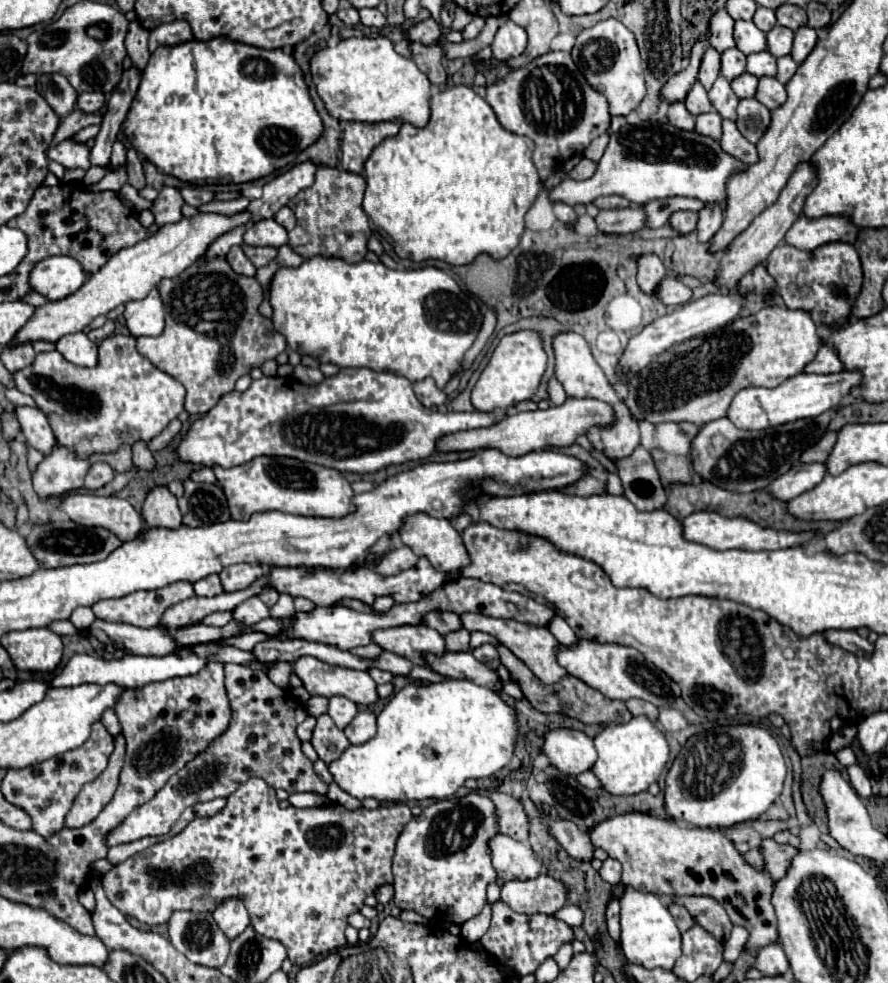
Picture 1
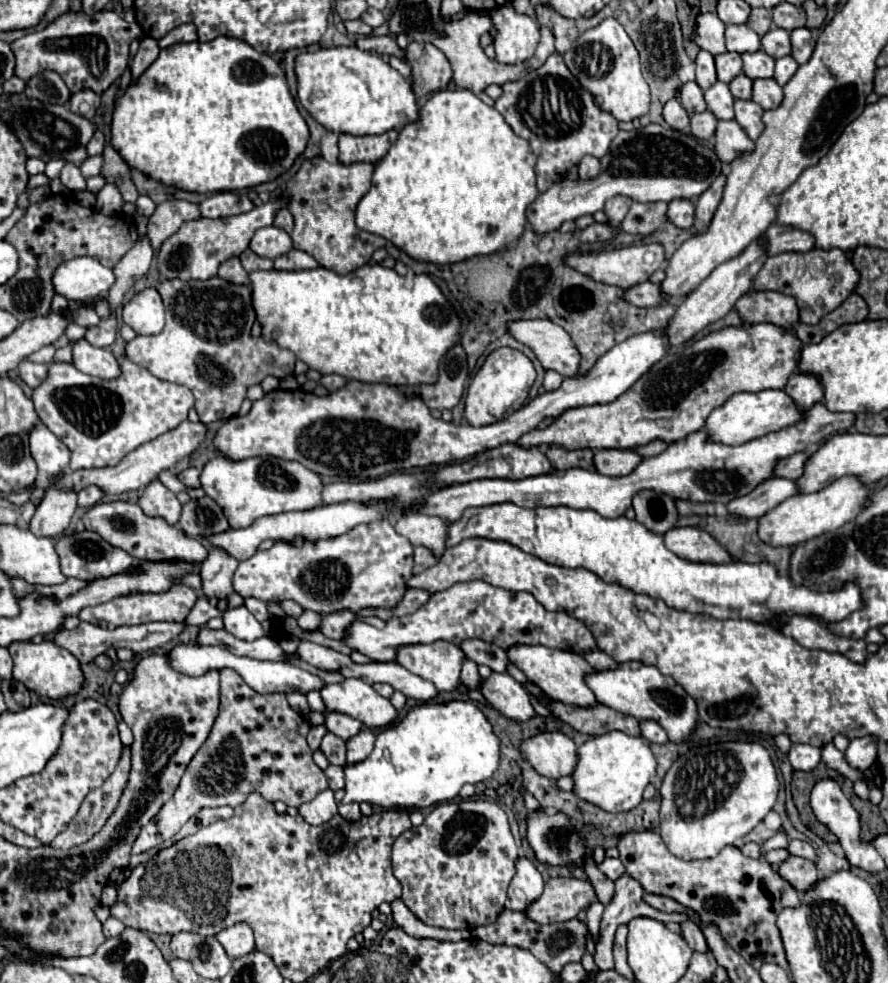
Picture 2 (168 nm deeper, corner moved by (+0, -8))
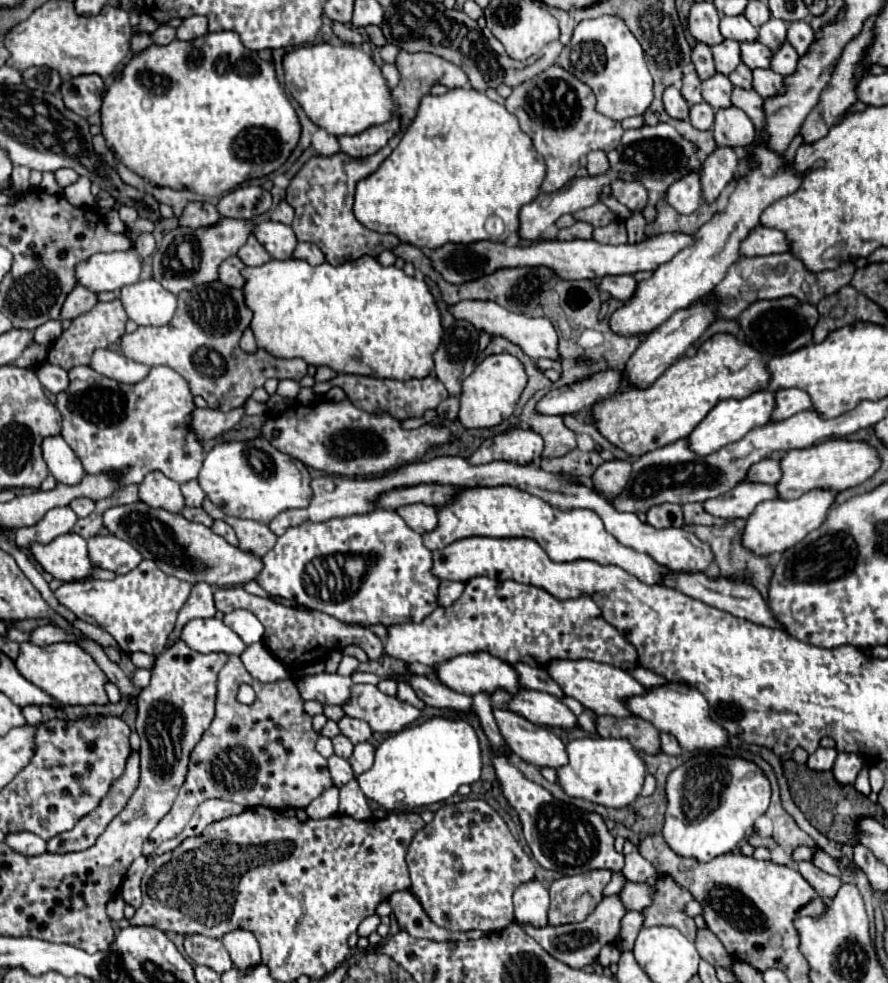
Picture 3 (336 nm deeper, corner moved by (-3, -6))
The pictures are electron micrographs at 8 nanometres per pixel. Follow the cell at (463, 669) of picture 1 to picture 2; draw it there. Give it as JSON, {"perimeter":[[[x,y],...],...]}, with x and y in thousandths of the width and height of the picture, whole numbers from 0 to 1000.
{"perimeter":[[[555,684],[551,690],[544,690],[539,704],[557,722],[575,732],[591,734],[602,726],[591,700],[569,684]]]}

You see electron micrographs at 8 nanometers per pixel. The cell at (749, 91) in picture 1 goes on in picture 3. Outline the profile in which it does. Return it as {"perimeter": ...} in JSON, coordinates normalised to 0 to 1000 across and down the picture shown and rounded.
{"perimeter":[[[831,65],[820,79],[831,90],[847,90],[847,71],[840,65]]]}

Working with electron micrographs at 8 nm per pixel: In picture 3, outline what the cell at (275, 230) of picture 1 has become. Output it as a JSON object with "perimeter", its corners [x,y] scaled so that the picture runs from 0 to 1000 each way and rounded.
{"perimeter":[[[295,226],[286,232],[286,238],[291,246],[302,254],[302,258],[311,264],[322,264],[329,262],[329,256],[336,248],[329,232],[318,226]]]}

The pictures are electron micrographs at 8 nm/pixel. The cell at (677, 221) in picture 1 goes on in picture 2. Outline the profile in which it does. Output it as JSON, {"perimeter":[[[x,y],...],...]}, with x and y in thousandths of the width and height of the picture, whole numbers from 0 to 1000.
{"perimeter":[[[760,203],[753,205],[753,214],[751,214],[751,222],[762,230],[762,232],[778,232],[780,224],[783,224],[783,210],[780,205],[774,203]]]}

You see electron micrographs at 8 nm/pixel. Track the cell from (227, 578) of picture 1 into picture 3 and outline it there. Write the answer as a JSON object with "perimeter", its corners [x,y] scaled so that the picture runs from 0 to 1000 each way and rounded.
{"perimeter":[[[430,517],[408,525],[324,537],[297,566],[297,580],[288,592],[302,604],[408,637],[475,633],[493,619],[495,596],[486,584],[486,562],[475,553],[475,545],[459,537],[446,521]]]}

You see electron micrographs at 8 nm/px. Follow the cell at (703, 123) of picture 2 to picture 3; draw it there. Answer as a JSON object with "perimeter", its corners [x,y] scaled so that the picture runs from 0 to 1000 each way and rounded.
{"perimeter":[[[795,104],[777,108],[777,126],[786,132],[797,132],[804,126],[804,110]]]}

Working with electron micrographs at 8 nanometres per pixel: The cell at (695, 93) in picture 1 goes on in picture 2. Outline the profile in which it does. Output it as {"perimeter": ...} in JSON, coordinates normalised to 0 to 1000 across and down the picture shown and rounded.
{"perimeter":[[[776,83],[767,90],[767,106],[776,114],[776,118],[785,114],[794,114],[796,106],[792,100],[792,92],[785,87],[785,83]]]}

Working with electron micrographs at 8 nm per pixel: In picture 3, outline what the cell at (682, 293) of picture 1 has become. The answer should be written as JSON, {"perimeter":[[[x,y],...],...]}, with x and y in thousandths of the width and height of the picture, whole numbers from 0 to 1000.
{"perimeter":[[[700,279],[700,281],[680,281],[678,285],[671,287],[671,291],[673,291],[676,295],[687,297],[691,303],[705,307],[705,305],[709,305],[709,301],[714,299],[716,285],[714,285],[714,281],[709,281],[709,279]]]}

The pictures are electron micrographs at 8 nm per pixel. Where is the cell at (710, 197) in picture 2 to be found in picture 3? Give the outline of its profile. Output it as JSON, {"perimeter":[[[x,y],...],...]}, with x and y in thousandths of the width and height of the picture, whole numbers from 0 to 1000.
{"perimeter":[[[815,149],[797,157],[791,167],[791,199],[795,205],[806,203],[829,181],[831,153]]]}

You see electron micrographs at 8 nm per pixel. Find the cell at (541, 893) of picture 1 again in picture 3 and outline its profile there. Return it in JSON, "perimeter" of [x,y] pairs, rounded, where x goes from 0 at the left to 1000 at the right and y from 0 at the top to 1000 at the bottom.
{"perimeter":[[[667,885],[651,891],[633,891],[619,901],[619,942],[660,936],[687,897],[687,885]]]}

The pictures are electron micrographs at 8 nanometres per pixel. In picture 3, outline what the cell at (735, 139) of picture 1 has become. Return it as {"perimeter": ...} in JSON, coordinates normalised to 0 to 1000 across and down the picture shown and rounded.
{"perimeter":[[[829,108],[811,110],[804,118],[802,128],[804,140],[809,149],[840,149],[847,146],[851,140],[851,132],[847,122]]]}

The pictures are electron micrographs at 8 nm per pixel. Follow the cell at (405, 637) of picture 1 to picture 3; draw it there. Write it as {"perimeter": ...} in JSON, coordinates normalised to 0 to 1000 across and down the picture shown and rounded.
{"perimeter":[[[534,663],[534,665],[525,665],[525,667],[514,667],[511,671],[502,671],[502,675],[493,675],[491,684],[493,684],[493,690],[498,696],[502,696],[511,704],[518,704],[525,708],[534,708],[538,704],[556,706],[561,700],[565,700],[574,708],[579,708],[588,702],[586,688],[579,682],[579,678],[570,675],[568,671],[561,671],[559,667],[552,667],[550,663]]]}

